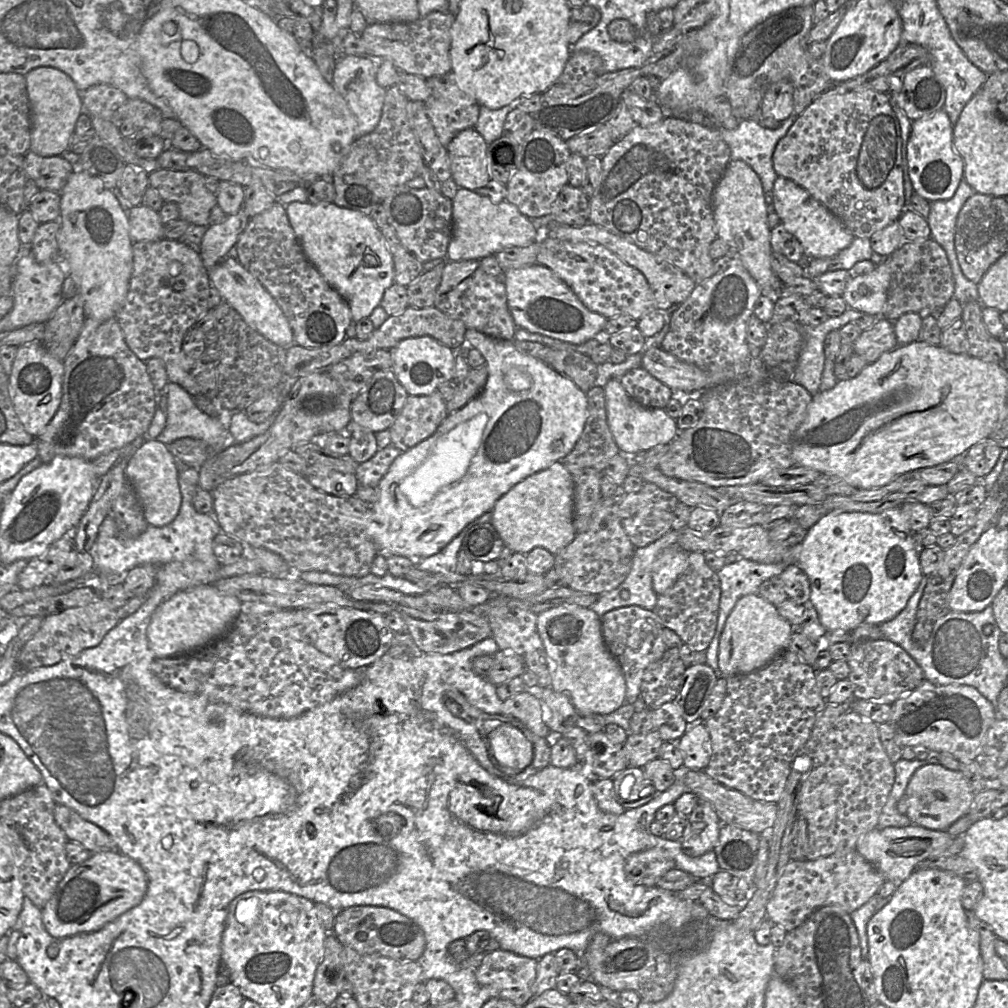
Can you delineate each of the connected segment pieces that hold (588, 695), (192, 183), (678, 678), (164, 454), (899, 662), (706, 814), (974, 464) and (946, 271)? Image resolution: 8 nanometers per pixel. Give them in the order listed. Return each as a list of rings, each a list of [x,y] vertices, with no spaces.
[[[570,604],[540,612],[537,630],[549,660],[548,685],[567,694],[578,711],[607,715],[625,703],[622,668],[604,642],[601,617],[591,608]]]
[[[159,168],[149,174],[149,186],[158,191],[164,202],[177,203],[179,219],[199,226],[211,225],[210,211],[217,205],[217,197],[207,189],[204,176],[196,170]]]
[[[677,658],[660,659],[645,671],[641,683],[640,696],[648,708],[654,710],[664,703],[674,702],[684,683],[687,666]]]
[[[157,439],[145,441],[129,459],[126,479],[136,493],[142,505],[145,520],[149,525],[162,527],[176,518],[182,496],[178,483],[177,460],[166,444]]]
[[[887,639],[862,640],[852,643],[847,664],[850,669],[848,680],[852,684],[853,699],[891,705],[925,680],[922,669],[912,657],[899,645]]]
[[[702,799],[690,813],[682,838],[683,850],[691,857],[712,851],[718,842],[722,822],[712,805]]]
[[[990,437],[972,445],[963,455],[963,468],[984,478],[997,463],[1002,448]]]
[[[931,237],[925,240],[905,241],[887,258],[892,272],[890,286],[882,317],[897,320],[908,312],[915,312],[925,318],[941,311],[953,298],[955,280],[946,251]]]

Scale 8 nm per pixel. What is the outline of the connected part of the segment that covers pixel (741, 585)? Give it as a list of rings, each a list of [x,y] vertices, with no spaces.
[[[739,558],[733,563],[726,563],[717,572],[721,587],[719,614],[714,637],[706,650],[706,664],[718,676],[722,676],[718,665],[720,636],[737,601],[743,596],[758,594],[759,587],[764,581],[778,577],[791,564],[793,561],[764,564]]]

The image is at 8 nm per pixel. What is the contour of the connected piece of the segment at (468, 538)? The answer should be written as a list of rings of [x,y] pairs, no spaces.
[[[489,522],[468,528],[462,541],[462,550],[469,559],[483,563],[497,560],[504,546],[497,530]]]

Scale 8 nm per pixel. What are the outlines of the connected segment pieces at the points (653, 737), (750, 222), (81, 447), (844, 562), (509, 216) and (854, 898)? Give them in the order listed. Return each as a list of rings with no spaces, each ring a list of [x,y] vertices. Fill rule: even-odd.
[[[654,730],[646,734],[629,734],[623,744],[628,767],[643,768],[658,758],[662,743],[659,733]]]
[[[731,159],[713,191],[713,214],[717,237],[733,249],[755,279],[761,295],[776,302],[784,294],[783,284],[771,266],[771,229],[767,224],[765,192],[757,173],[743,160]]]
[[[86,317],[84,320],[83,328],[75,341],[74,345],[68,352],[66,358],[63,361],[64,364],[64,379],[63,379],[63,395],[61,403],[50,420],[43,432],[38,436],[37,447],[38,447],[38,456],[40,457],[43,463],[48,463],[53,460],[57,455],[73,456],[80,457],[88,461],[92,461],[99,457],[101,454],[111,451],[113,449],[121,449],[126,445],[130,444],[137,437],[142,436],[148,430],[152,419],[154,417],[155,411],[157,409],[157,393],[154,385],[150,379],[150,376],[147,372],[146,363],[140,360],[128,347],[125,342],[121,327],[115,317],[110,318],[106,321],[97,321],[93,318]]]
[[[901,507],[878,514],[831,511],[808,529],[803,542],[797,544],[797,565],[810,581],[809,605],[816,609],[828,632],[852,631],[864,624],[880,625],[904,609],[923,577],[913,533]]]
[[[460,188],[452,200],[452,234],[447,261],[480,260],[509,247],[525,247],[536,241],[532,221],[514,205],[503,200],[493,202],[475,191]]]
[[[856,850],[839,852],[816,860],[790,860],[782,869],[766,904],[767,919],[789,932],[801,925],[816,909],[836,905],[848,914],[867,903],[880,889],[884,876]]]

